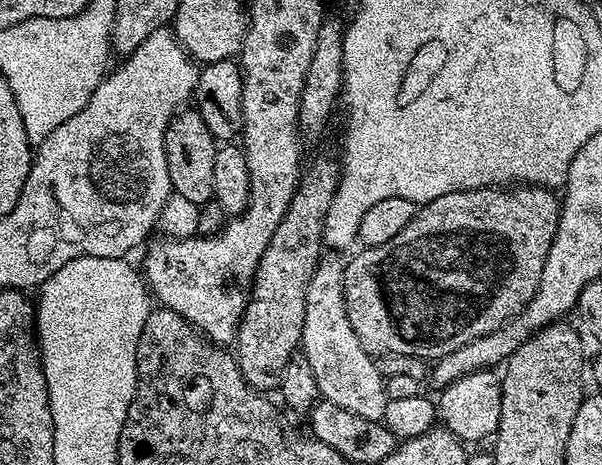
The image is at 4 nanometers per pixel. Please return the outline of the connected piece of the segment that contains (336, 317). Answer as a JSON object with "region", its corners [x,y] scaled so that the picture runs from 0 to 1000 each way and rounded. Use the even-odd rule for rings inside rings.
{"region":[[[532,559],[510,619],[500,755],[513,772],[513,789],[520,789],[520,806],[527,806],[535,860],[626,905],[635,899],[646,860],[646,845],[636,839],[640,813],[626,798],[623,768],[600,746],[586,695],[580,695],[570,632],[570,570],[543,559]]]}

